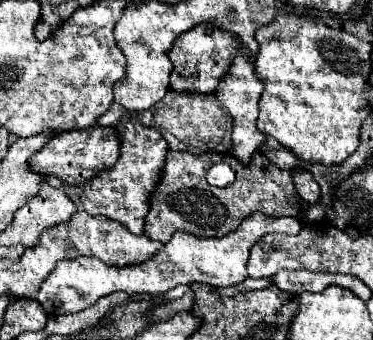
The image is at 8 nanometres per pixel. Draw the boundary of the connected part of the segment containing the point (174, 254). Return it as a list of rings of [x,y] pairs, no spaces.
[[[251,213],[247,219],[241,221],[241,227],[227,233],[225,237],[193,237],[189,233],[175,233],[171,241],[155,253],[155,257],[147,259],[145,263],[127,265],[127,267],[109,267],[101,259],[71,259],[57,263],[55,271],[41,283],[37,301],[43,305],[49,317],[57,317],[63,313],[77,313],[93,303],[97,303],[103,295],[113,291],[127,291],[127,293],[167,293],[177,285],[187,283],[207,283],[213,287],[233,287],[243,283],[247,275],[247,259],[249,251],[265,233],[287,233],[297,235],[301,231],[301,223],[295,217],[269,217],[263,213]]]

